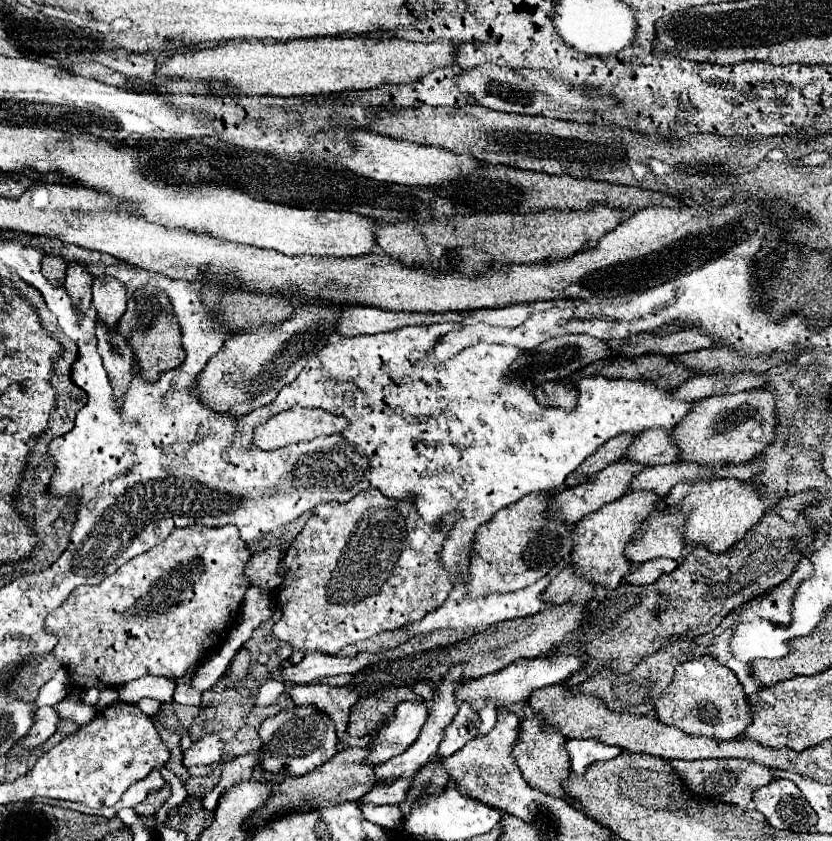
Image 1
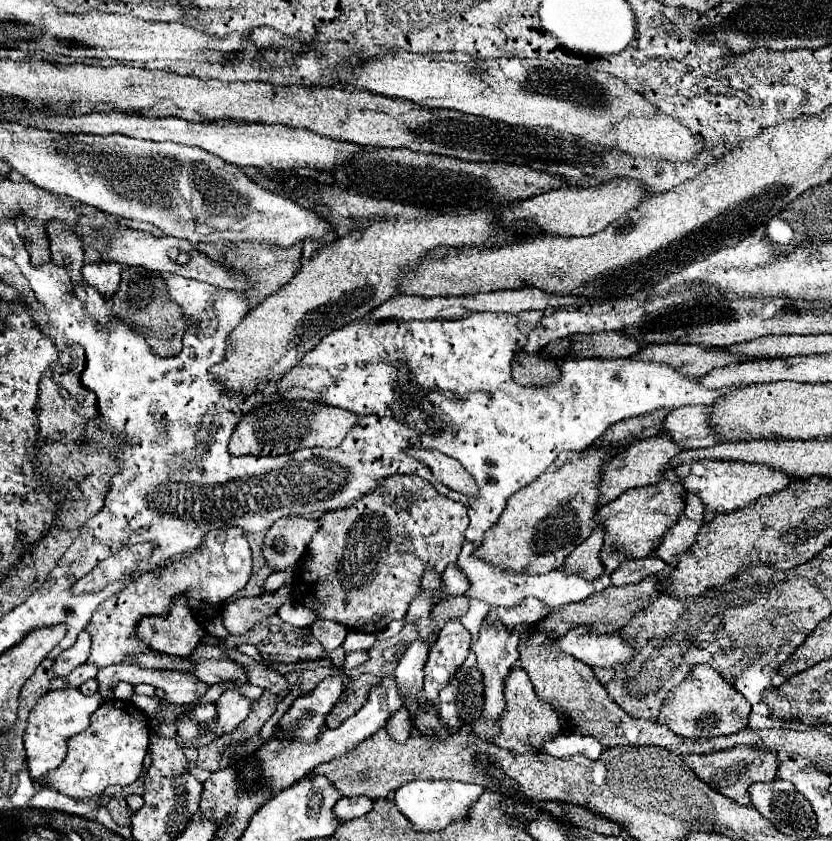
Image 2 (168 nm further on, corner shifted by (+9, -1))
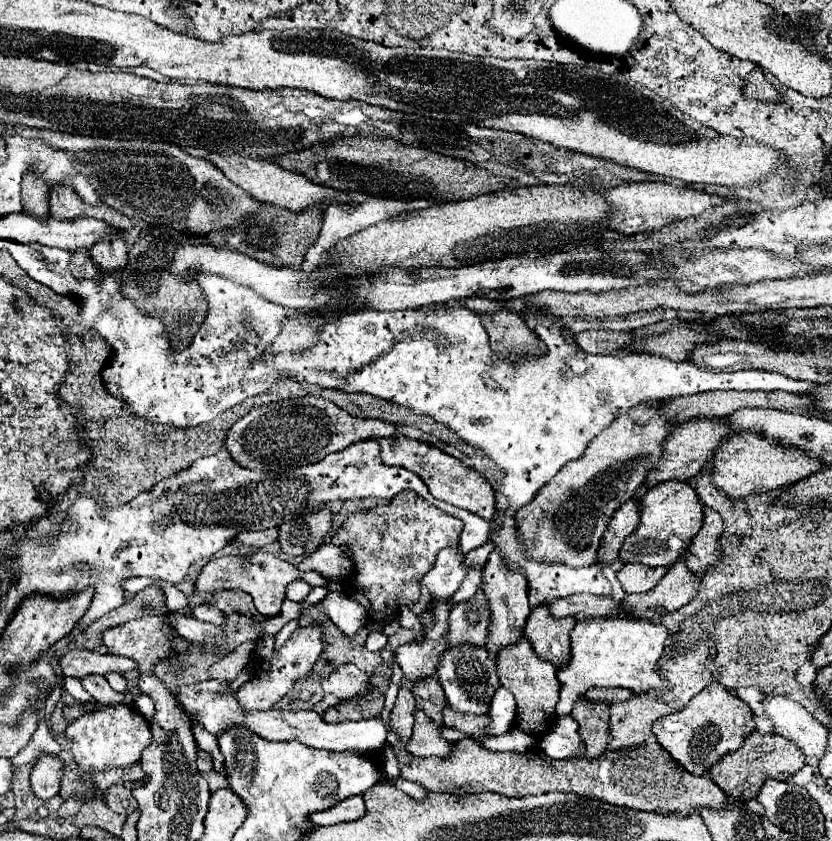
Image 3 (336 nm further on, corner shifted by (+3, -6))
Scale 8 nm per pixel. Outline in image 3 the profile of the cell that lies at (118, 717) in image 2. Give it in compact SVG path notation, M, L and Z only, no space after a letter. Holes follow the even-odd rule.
M113 705L105 707L91 717L71 723L65 729L65 737L71 741L71 753L79 767L81 779L89 779L93 771L105 771L107 767L131 767L141 759L141 753L151 743L149 721L133 707Z

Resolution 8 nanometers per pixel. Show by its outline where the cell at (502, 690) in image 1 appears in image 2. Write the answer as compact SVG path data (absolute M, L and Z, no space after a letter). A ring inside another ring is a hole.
M577 626L571 628L565 636L557 640L557 648L565 650L567 654L575 656L587 666L603 666L603 668L613 668L615 664L629 664L633 660L633 646L619 634L593 634L589 626Z

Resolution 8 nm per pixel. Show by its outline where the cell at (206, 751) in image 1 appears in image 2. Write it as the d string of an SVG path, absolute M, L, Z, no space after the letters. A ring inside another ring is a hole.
M235 688L225 690L217 700L219 716L211 726L207 726L207 730L215 732L217 736L233 732L247 718L251 704L253 702L247 696L243 696L239 690L235 690Z

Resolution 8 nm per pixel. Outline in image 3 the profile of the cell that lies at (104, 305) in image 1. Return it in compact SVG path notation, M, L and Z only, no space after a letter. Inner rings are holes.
M111 237L109 241L95 245L95 249L91 249L89 255L103 273L121 271L127 265L127 245L123 237Z

